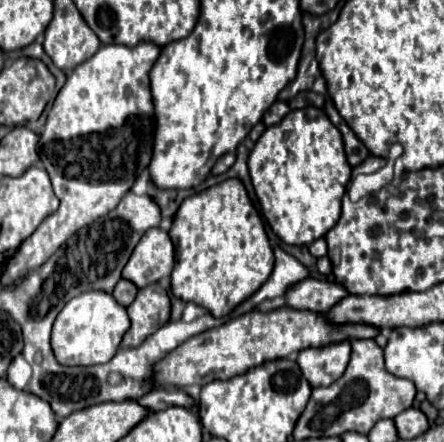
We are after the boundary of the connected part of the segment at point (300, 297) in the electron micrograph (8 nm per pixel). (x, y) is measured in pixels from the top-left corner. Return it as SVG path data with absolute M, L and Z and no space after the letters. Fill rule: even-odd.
M309 277L289 287L285 297L287 297L287 305L293 309L309 309L309 311L325 313L329 311L329 307L333 307L333 303L345 299L345 295L349 295L349 291L343 285Z

